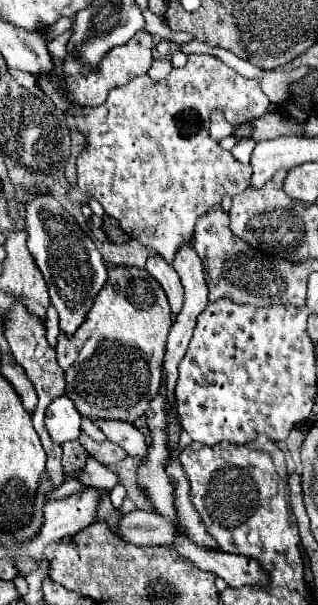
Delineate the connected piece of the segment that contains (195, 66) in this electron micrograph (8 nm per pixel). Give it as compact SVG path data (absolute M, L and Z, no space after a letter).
M190 55L188 63L182 69L172 69L170 77L162 83L154 83L148 75L140 75L124 87L112 89L106 103L98 107L74 107L66 115L68 129L78 129L88 141L76 163L78 183L70 187L70 199L84 205L88 197L94 197L100 201L106 215L118 219L126 235L152 247L172 263L176 251L192 239L196 221L216 209L224 195L234 197L242 193L250 181L250 165L238 163L210 137L208 127L212 109L222 109L232 125L240 125L254 117L262 117L268 105L270 99L260 89L258 81L242 77L212 55Z

